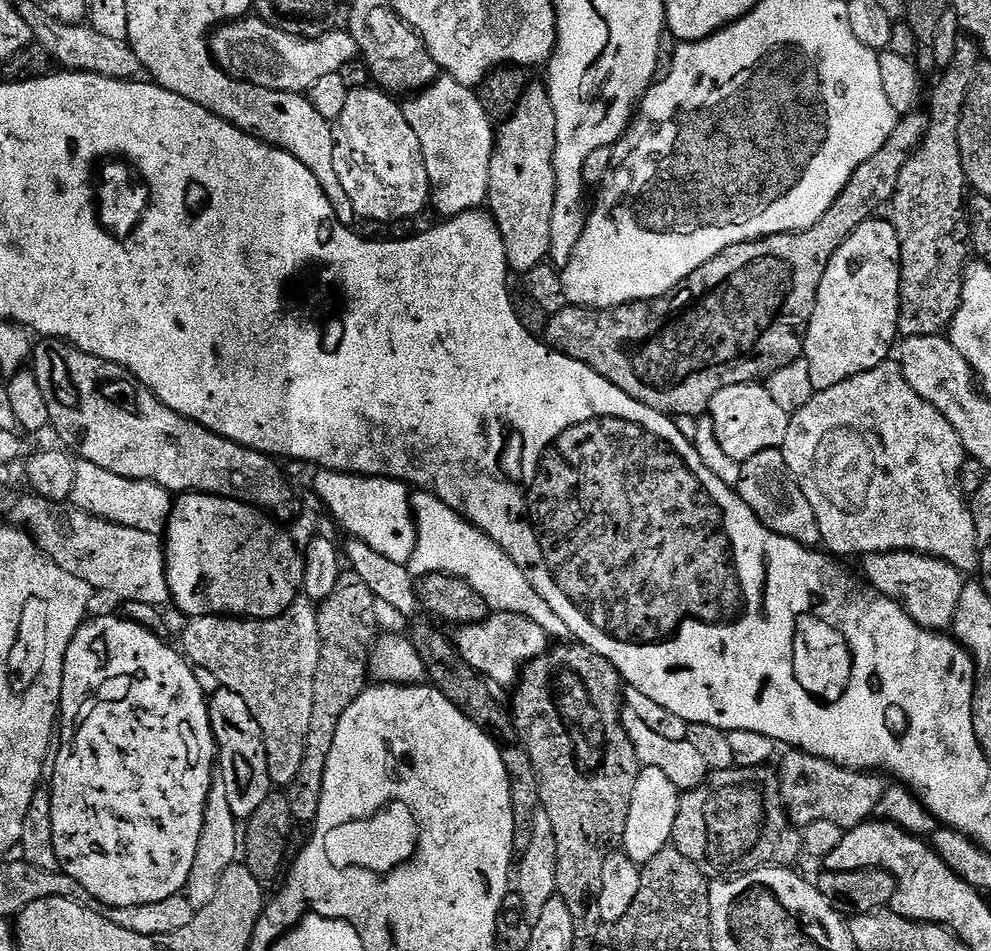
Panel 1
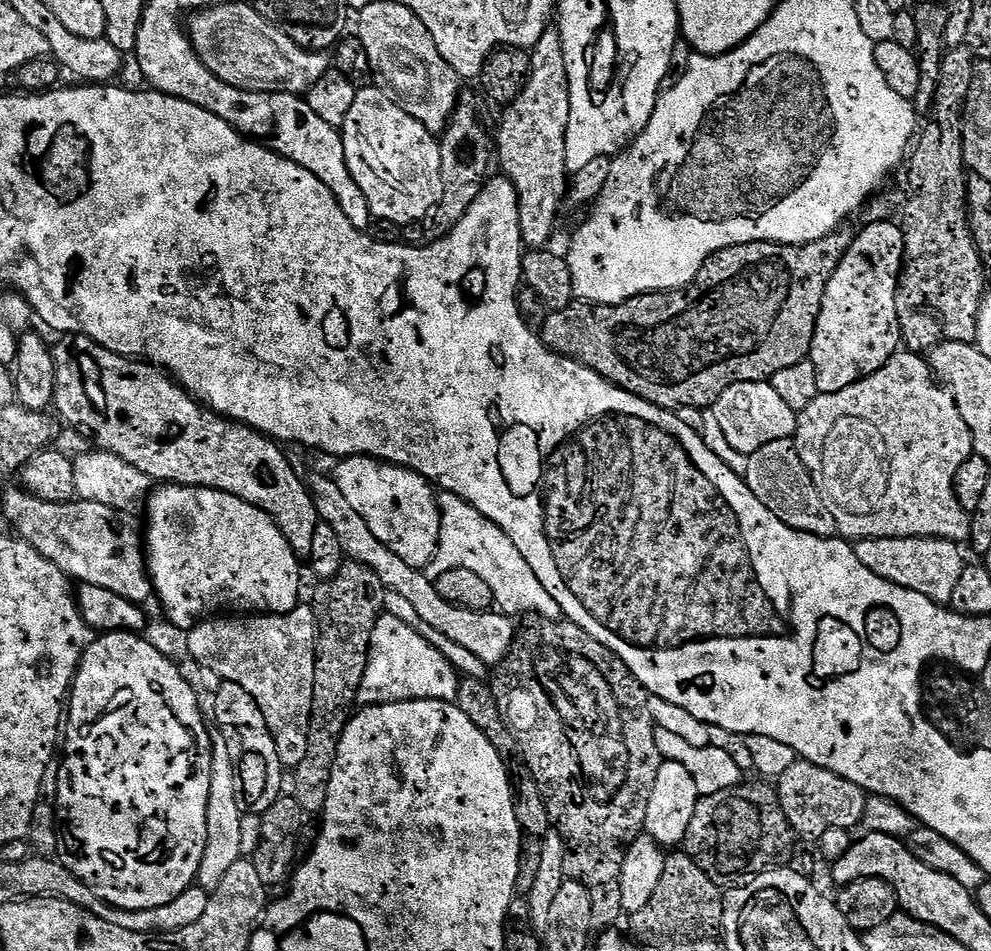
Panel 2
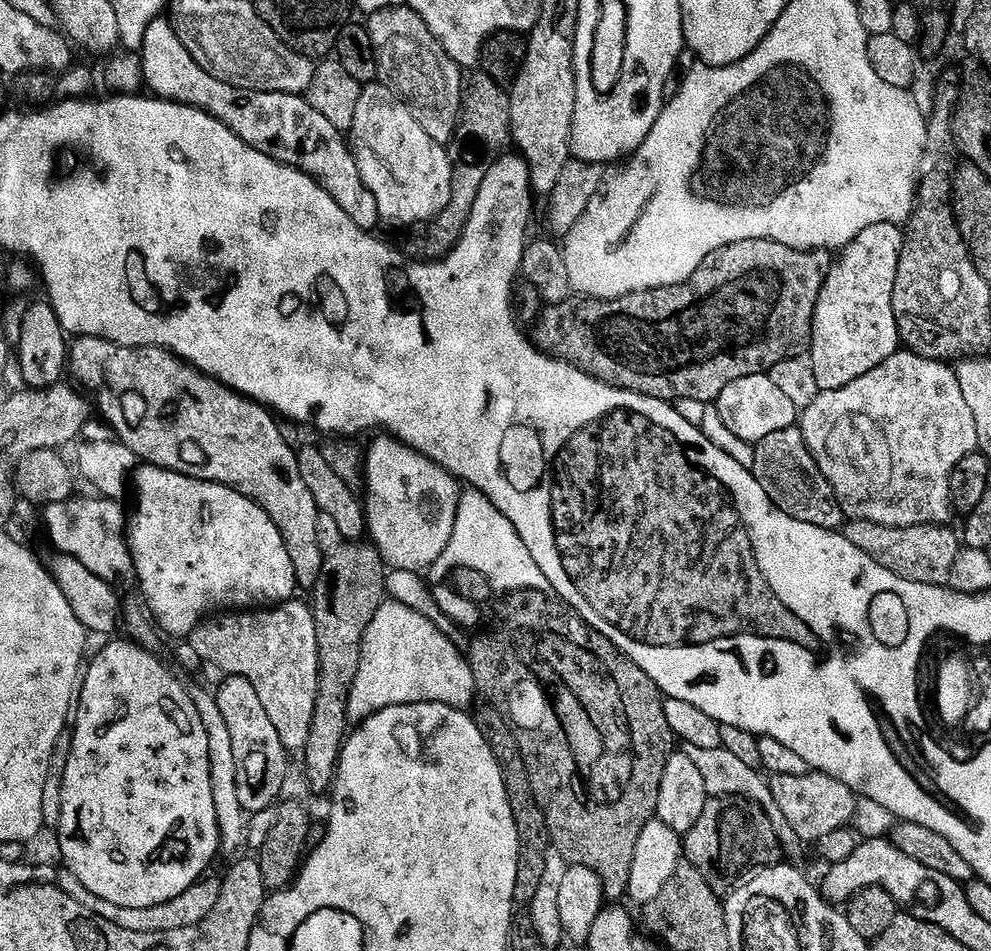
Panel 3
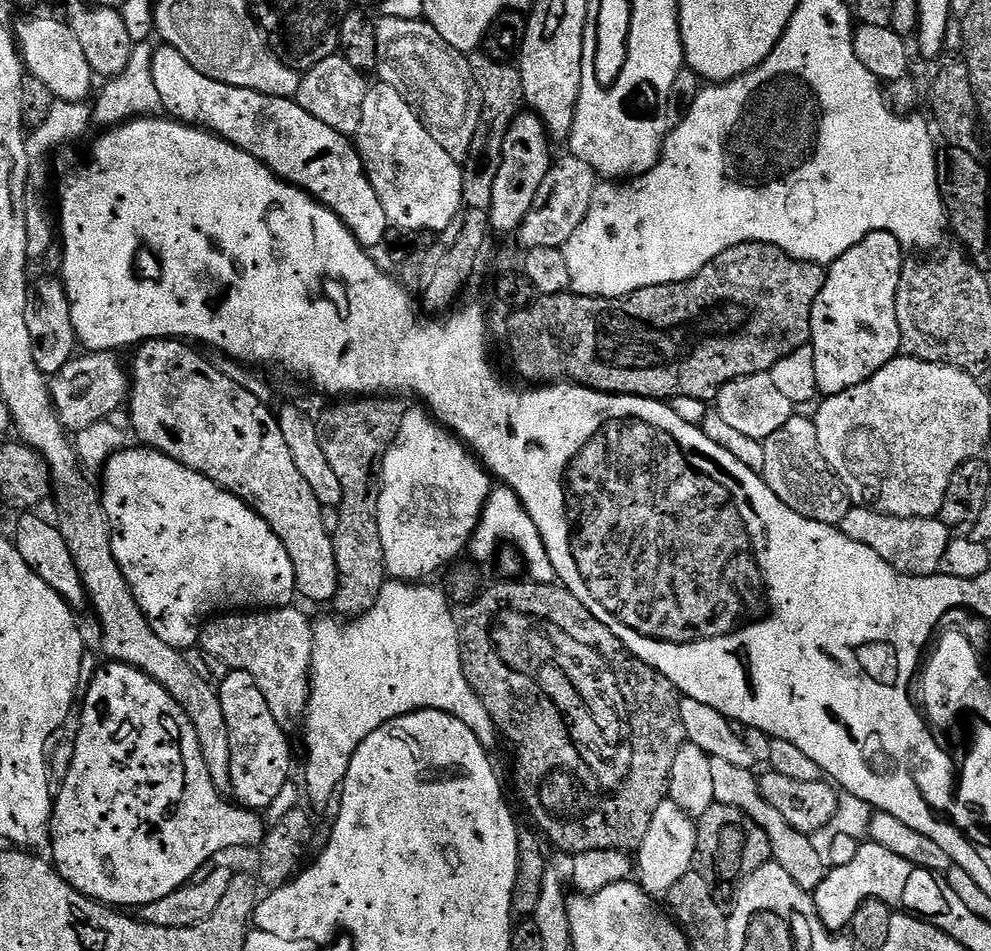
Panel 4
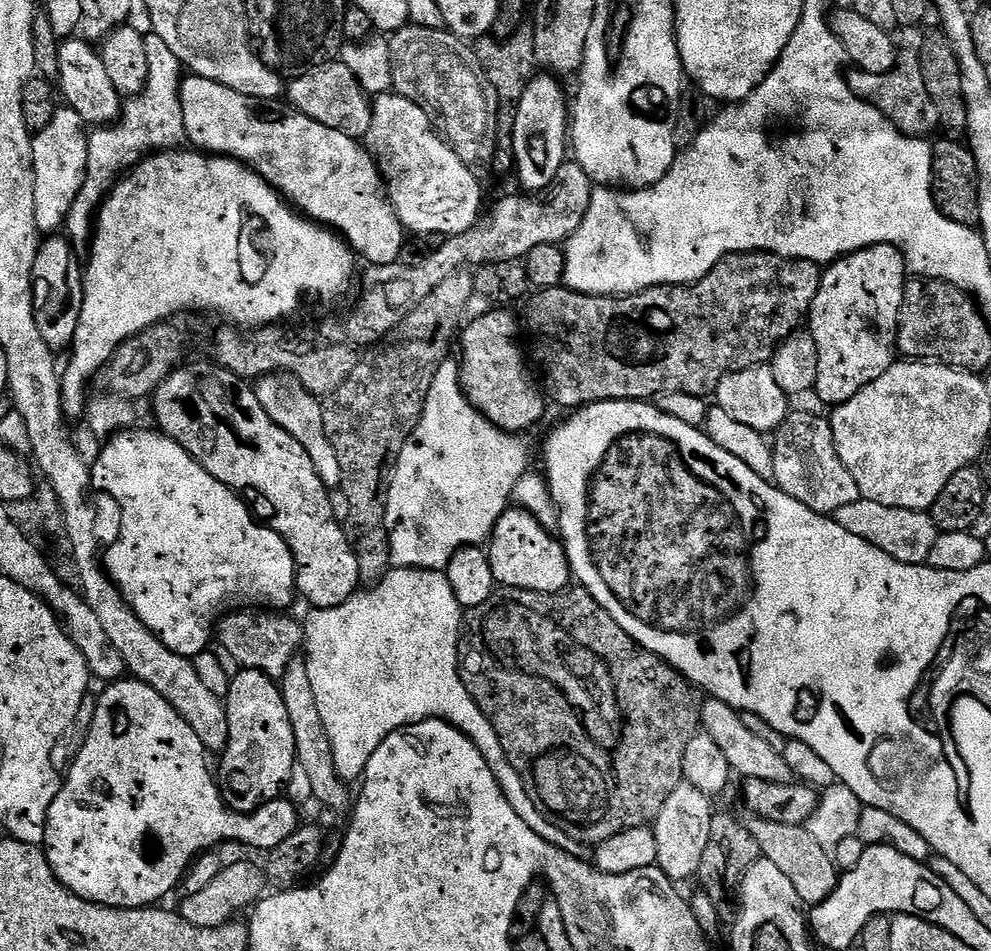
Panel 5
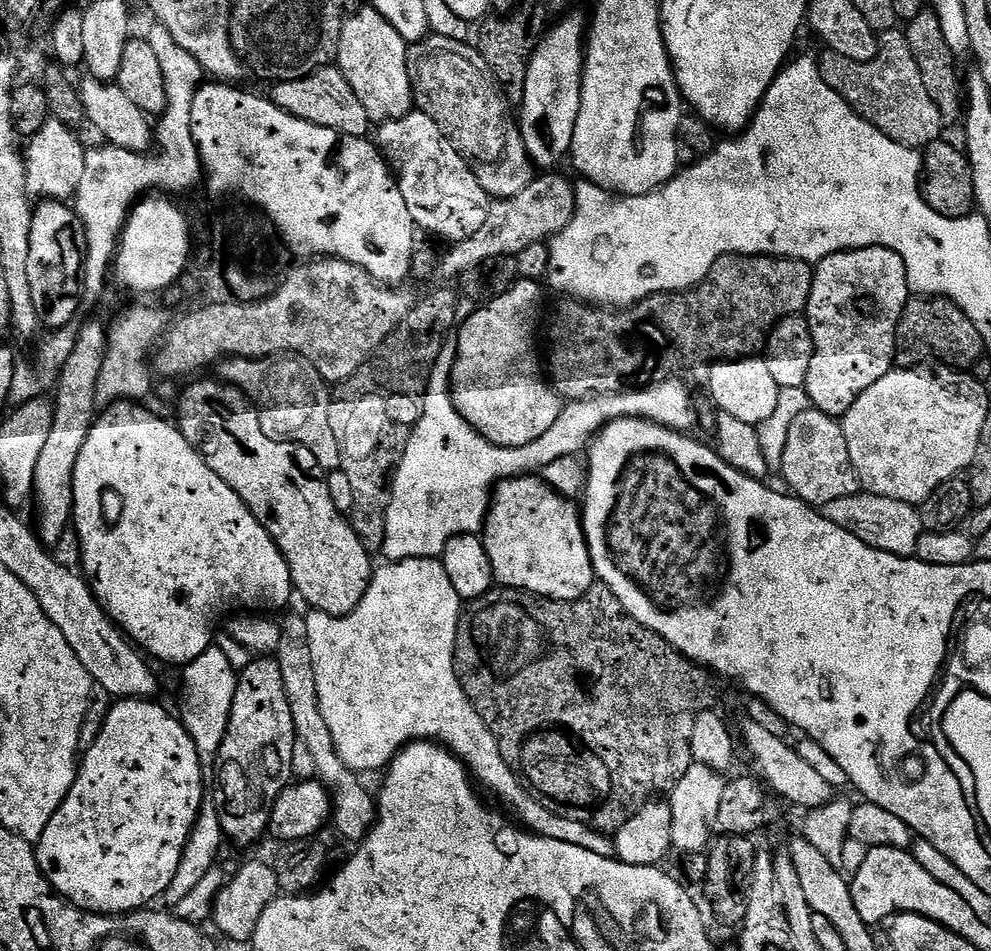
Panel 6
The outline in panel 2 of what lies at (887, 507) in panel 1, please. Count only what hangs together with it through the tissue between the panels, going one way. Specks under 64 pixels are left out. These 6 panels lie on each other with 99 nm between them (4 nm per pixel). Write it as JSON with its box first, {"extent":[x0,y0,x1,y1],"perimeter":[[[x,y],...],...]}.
{"extent":[795,350,974,542],"perimeter":[[[898,350],[874,374],[864,376],[858,382],[846,386],[846,390],[838,390],[834,394],[821,392],[819,396],[814,398],[814,402],[810,402],[810,406],[806,406],[806,410],[802,410],[798,414],[795,439],[798,441],[801,453],[806,457],[809,472],[812,473],[813,477],[818,478],[819,483],[826,489],[831,503],[833,505],[836,503],[844,511],[837,511],[835,517],[837,529],[845,537],[869,540],[870,538],[934,536],[937,540],[951,540],[953,542],[969,539],[970,516],[969,513],[964,511],[963,506],[957,502],[952,483],[960,467],[974,455],[972,435],[958,410],[952,393],[937,383],[923,355],[907,350]]]}

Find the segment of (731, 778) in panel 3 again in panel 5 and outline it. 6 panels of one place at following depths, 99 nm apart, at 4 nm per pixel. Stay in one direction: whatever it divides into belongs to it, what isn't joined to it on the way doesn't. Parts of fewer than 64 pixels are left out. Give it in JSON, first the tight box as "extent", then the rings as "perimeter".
{"extent":[746,815,838,905],"perimeter":[[[753,815],[751,819],[746,825],[758,842],[761,857],[774,862],[774,866],[778,866],[778,870],[782,870],[782,874],[790,878],[798,898],[805,905],[821,904],[838,886],[838,867],[833,853],[822,850],[822,846],[814,842],[814,838],[808,833],[807,827],[782,826],[782,822],[770,822],[757,815]]]}

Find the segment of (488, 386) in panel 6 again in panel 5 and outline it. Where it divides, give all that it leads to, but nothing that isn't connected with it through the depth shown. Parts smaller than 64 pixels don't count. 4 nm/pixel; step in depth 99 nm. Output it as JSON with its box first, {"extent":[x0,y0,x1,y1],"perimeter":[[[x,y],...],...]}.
{"extent":[459,310,546,434],"perimeter":[[[508,310],[488,311],[492,312],[477,320],[469,319],[459,333],[460,387],[464,390],[464,397],[495,428],[509,434],[524,434],[527,428],[534,427],[543,418],[546,397],[530,371],[525,349],[516,345],[517,317],[515,320],[510,313],[504,312]]]}

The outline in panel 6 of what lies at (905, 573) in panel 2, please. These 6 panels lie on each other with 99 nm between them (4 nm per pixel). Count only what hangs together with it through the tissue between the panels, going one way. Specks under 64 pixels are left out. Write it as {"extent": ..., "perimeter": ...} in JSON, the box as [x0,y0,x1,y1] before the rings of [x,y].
{"extent":[822,490,926,557],"perimeter":[[[863,490],[823,505],[822,515],[834,522],[834,526],[842,526],[842,530],[854,534],[854,538],[862,538],[862,542],[895,556],[915,557],[918,542],[926,531],[917,505],[882,498]]]}

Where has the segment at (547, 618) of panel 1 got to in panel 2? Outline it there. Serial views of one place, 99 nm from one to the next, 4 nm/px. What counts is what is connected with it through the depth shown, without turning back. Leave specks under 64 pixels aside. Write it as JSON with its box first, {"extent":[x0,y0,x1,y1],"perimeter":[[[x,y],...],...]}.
{"extent":[438,495,561,618],"perimeter":[[[441,495],[438,507],[440,509],[438,560],[441,560],[444,566],[474,570],[474,574],[478,574],[478,578],[482,578],[482,582],[486,582],[495,607],[505,614],[532,612],[528,614],[535,614],[540,618],[556,618],[561,615],[558,602],[554,602],[554,598],[550,598],[550,594],[546,594],[542,582],[538,582],[538,578],[534,574],[534,570],[530,570],[526,558],[522,558],[522,554],[518,554],[518,546],[514,546],[514,542],[510,542],[508,535],[497,524],[487,520],[473,504],[467,504],[457,496]]]}

